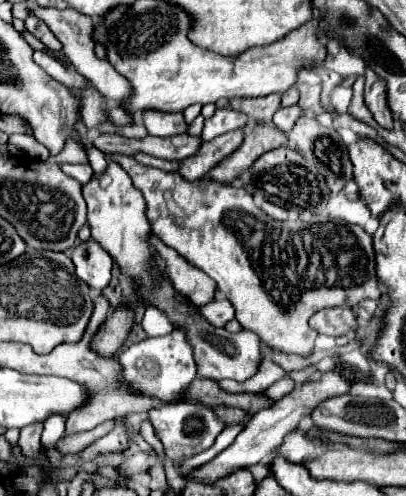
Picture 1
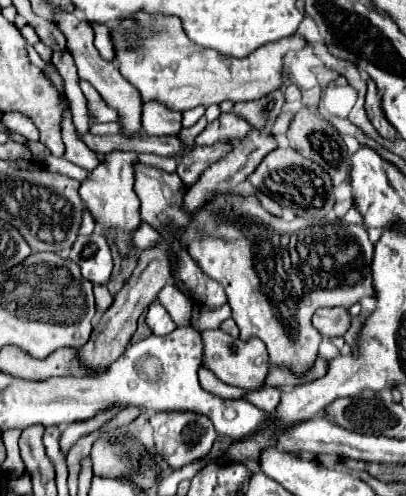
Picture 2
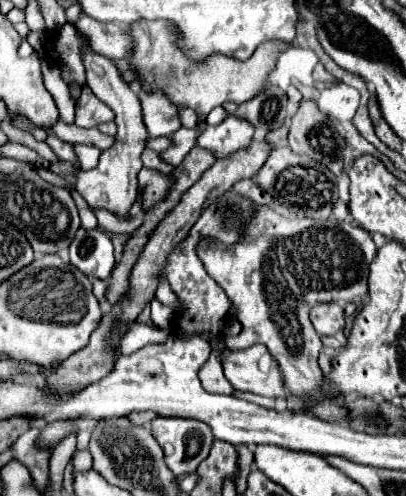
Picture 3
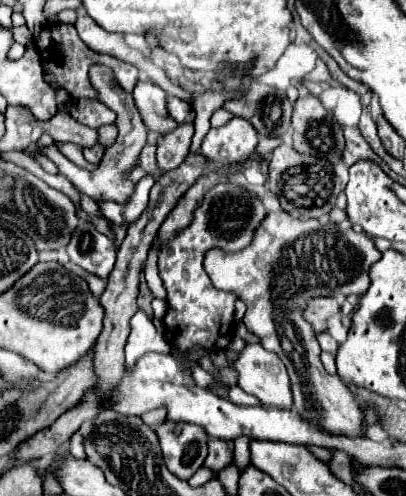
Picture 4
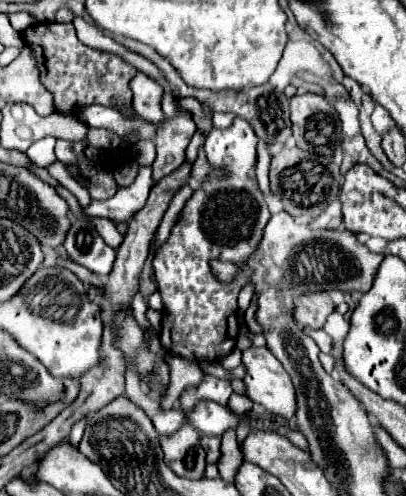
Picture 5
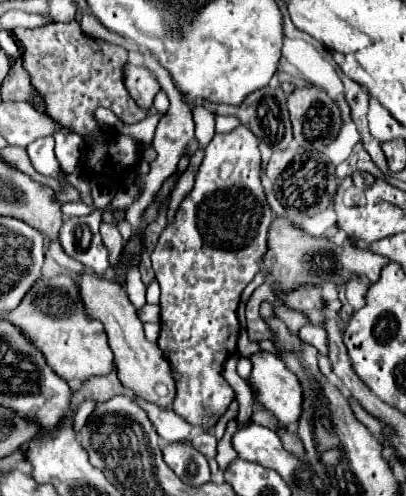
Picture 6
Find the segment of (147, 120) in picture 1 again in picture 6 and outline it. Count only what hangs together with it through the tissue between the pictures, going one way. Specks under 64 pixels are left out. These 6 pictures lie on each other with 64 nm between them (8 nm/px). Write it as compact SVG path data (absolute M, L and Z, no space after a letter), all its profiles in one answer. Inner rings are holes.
M126 64L126 88L142 110L154 110L154 96L160 92L160 84L148 68Z

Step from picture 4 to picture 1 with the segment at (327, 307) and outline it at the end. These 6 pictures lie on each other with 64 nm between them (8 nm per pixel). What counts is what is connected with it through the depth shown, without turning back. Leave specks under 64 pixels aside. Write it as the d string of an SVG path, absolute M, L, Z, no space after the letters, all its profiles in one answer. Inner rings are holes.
M348 306L324 308L324 310L316 312L310 318L310 326L318 334L326 334L326 336L346 336L346 334L354 334L358 330L356 310L354 308L348 308Z

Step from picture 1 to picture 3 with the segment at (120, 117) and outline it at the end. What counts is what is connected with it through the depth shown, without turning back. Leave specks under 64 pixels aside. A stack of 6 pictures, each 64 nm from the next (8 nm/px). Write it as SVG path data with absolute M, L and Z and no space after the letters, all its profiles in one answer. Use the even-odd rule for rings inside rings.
M82 88L82 96L76 106L76 124L94 128L108 120L114 120L114 112L106 104L102 104L102 100L98 100L98 96L90 88Z

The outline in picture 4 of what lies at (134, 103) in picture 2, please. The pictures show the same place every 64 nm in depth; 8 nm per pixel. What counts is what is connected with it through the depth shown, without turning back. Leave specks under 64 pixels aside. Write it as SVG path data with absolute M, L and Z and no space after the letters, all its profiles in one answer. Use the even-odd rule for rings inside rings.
M92 64L92 66L90 66L90 82L92 82L92 88L94 88L96 94L98 94L98 100L104 102L108 108L112 108L112 110L116 112L116 126L118 126L116 142L114 142L110 148L106 148L106 152L104 152L100 164L98 164L98 168L96 168L94 172L78 168L76 164L72 164L70 160L66 160L66 158L58 152L58 148L52 146L52 144L50 144L50 146L42 146L40 152L58 166L60 174L64 174L64 176L78 188L78 192L90 196L90 198L96 200L96 202L112 200L112 202L118 202L118 204L126 204L126 202L130 200L132 192L134 192L134 186L136 186L136 184L130 180L130 172L132 172L132 168L138 166L138 156L140 156L140 150L146 146L146 134L148 134L148 130L146 130L144 122L142 122L140 112L136 110L134 98L130 96L130 92L126 92L126 90L116 82L114 72L112 72L108 66L104 66L104 64Z

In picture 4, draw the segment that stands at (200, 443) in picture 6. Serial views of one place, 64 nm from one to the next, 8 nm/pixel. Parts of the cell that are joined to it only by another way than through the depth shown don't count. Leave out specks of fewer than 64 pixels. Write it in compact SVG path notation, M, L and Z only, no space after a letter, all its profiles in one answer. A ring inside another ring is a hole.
M212 438L208 442L208 458L204 462L206 468L210 468L214 474L218 474L222 468L226 468L234 458L234 450L226 444L226 440Z

